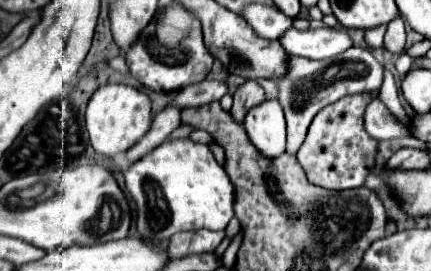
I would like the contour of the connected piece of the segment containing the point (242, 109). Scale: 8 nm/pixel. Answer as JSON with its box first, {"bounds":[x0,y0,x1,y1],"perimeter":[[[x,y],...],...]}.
{"bounds":[230,81,264,123],"perimeter":[[[246,81],[244,85],[240,85],[234,93],[234,105],[230,109],[232,117],[242,123],[244,121],[244,115],[250,107],[254,107],[256,103],[262,103],[264,101],[264,89],[256,83],[256,81]]]}

